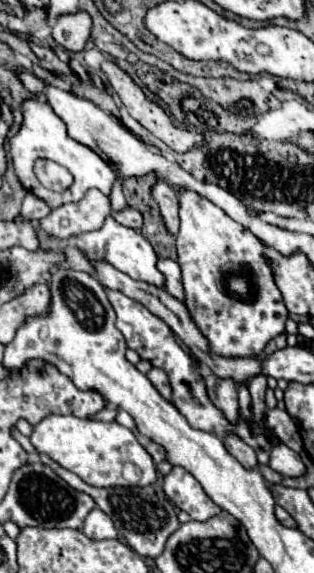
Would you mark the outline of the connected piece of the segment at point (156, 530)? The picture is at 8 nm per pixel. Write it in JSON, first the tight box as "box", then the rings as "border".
{"box":[40,455,180,557],"border":[[[40,455],[40,459],[48,467],[52,467],[70,487],[88,493],[96,501],[96,505],[112,519],[112,523],[116,525],[118,533],[126,539],[126,543],[142,557],[158,557],[164,551],[166,539],[180,527],[180,521],[176,517],[176,507],[166,497],[166,493],[162,491],[162,477],[156,483],[148,485],[148,487],[110,487],[110,489],[102,489],[102,487],[92,487],[92,485],[84,483],[78,475],[74,475],[72,471],[66,471],[64,467],[54,463],[46,455]]]}

